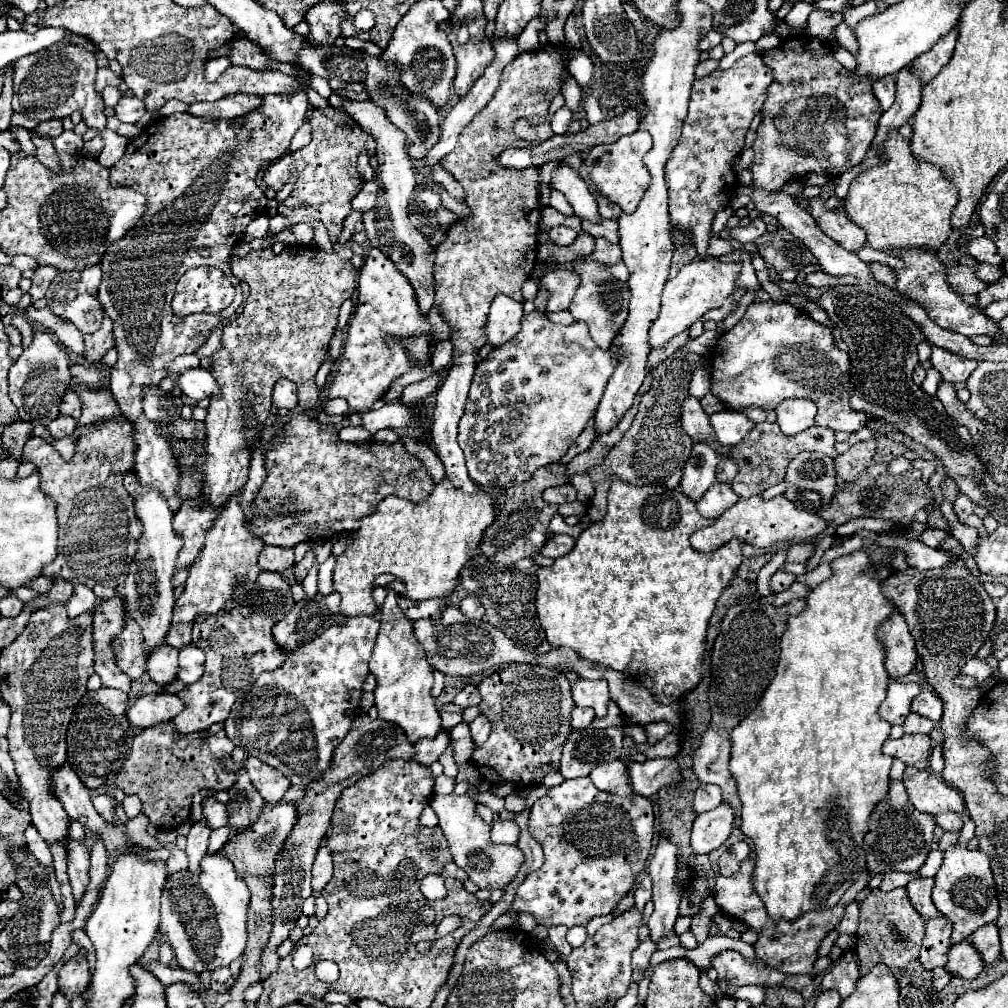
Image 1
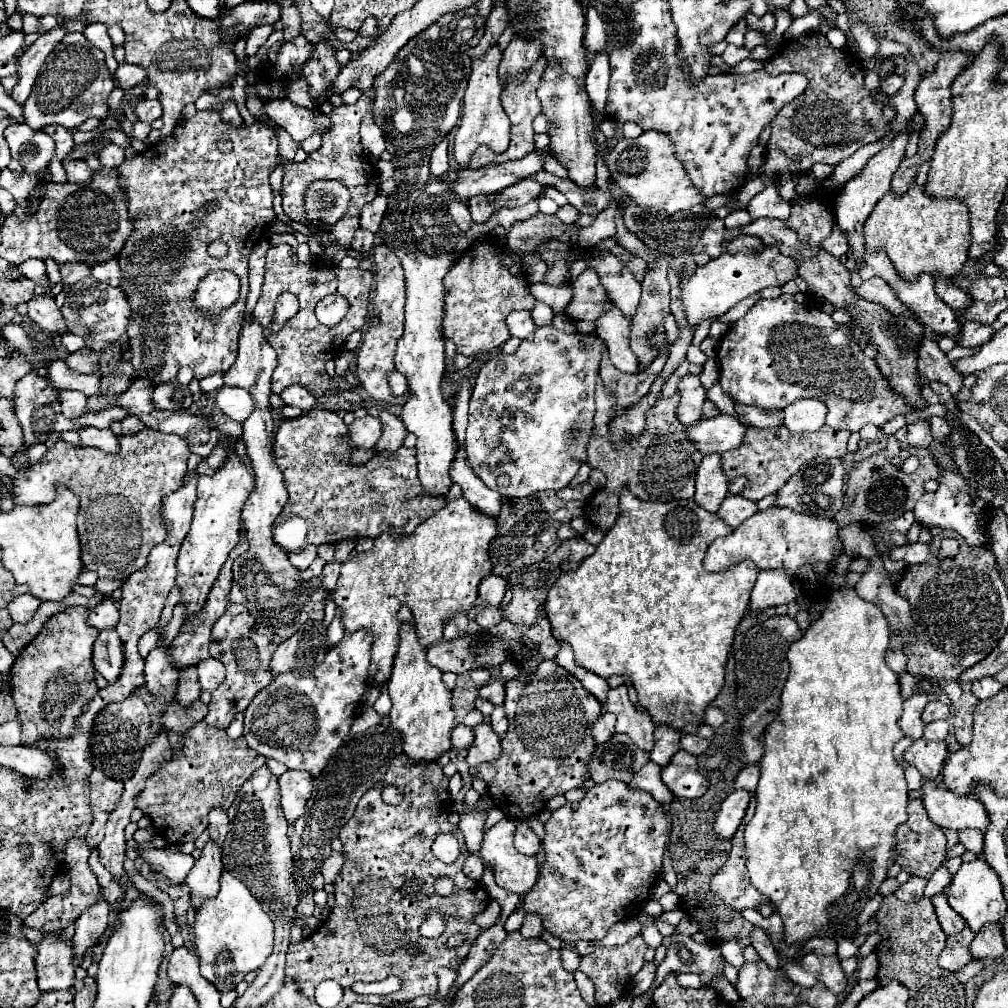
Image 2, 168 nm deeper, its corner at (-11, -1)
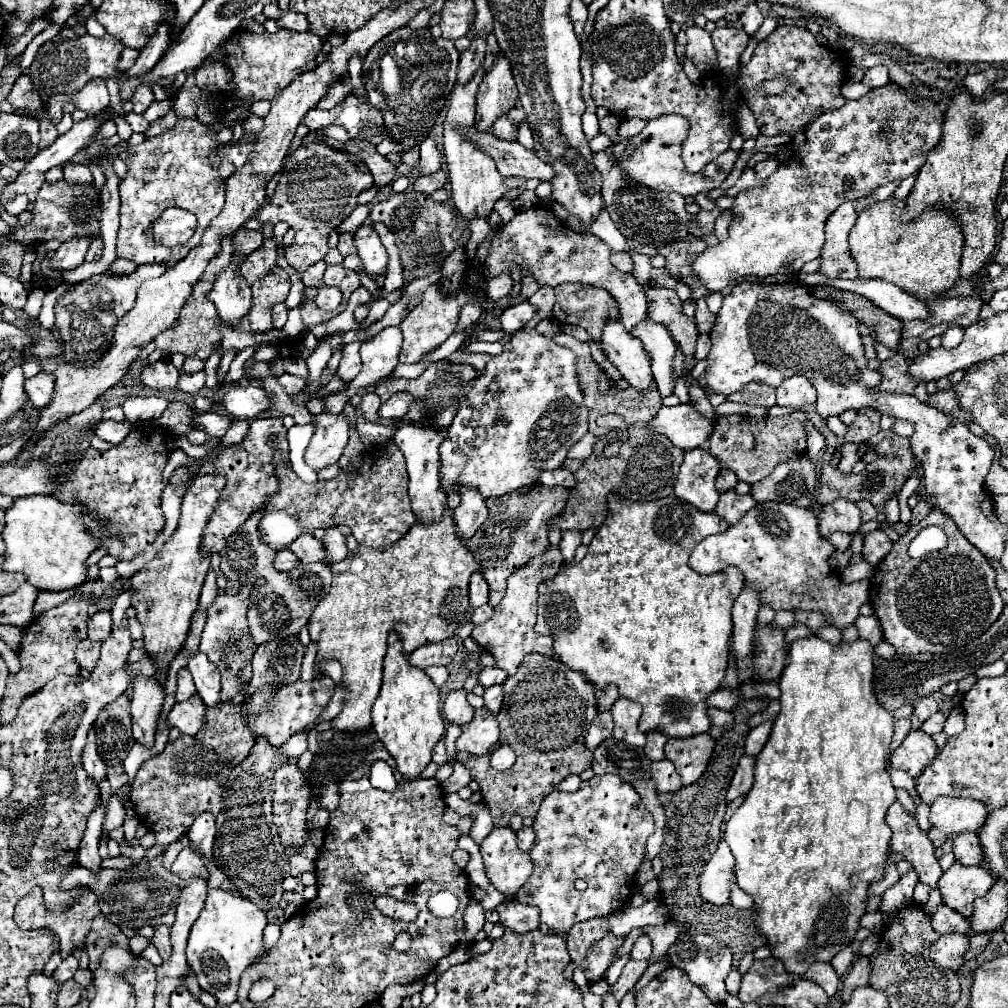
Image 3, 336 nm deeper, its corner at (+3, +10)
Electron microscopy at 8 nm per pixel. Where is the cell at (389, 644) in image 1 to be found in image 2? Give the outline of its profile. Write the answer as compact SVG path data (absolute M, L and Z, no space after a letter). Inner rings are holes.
M403 607L397 615L401 623L401 643L395 657L393 673L387 683L389 697L393 701L389 719L391 727L403 737L403 753L415 765L419 761L437 761L443 753L451 749L451 729L455 727L455 717L451 709L451 691L441 681L441 671L427 665L425 649L415 635L415 621L409 607Z

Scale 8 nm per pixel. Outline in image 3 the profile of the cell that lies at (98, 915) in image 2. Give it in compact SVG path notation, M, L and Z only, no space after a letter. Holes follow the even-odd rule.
M73 950L71 954L67 954L67 956L63 958L61 966L53 972L53 976L57 978L57 982L65 982L65 980L71 980L71 978L73 978L81 954L83 954L83 950Z

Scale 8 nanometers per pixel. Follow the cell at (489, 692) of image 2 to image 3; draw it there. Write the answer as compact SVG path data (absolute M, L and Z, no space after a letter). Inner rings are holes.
M483 668L479 674L477 674L477 678L479 678L479 684L483 686L483 688L489 688L489 686L493 686L493 684L503 684L505 682L505 678L507 678L507 674L505 674L505 670L501 670L501 668Z

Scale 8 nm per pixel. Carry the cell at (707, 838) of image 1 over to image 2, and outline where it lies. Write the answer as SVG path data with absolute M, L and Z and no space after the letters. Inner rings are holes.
M737 789L735 793L731 793L725 803L721 805L721 811L715 819L715 833L723 839L731 839L733 833L737 831L737 827L741 825L745 811L749 807L749 801L753 797L753 791L747 789Z

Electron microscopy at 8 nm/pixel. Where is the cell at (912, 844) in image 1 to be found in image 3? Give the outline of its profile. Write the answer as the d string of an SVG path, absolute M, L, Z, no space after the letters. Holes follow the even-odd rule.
M893 802L889 808L887 824L893 830L891 850L913 864L913 870L919 874L921 882L925 882L929 888L935 888L943 870L937 862L927 832L919 828L915 816L911 816L899 802Z

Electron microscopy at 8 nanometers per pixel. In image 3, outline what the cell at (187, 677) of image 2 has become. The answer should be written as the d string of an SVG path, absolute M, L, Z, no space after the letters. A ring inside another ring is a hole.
M181 668L179 674L177 674L177 694L175 694L175 700L183 702L183 700L187 700L193 694L195 694L193 678L191 678L191 674L189 674L187 668Z

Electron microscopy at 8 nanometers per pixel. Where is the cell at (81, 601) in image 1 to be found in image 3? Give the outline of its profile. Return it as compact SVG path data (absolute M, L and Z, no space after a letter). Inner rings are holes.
M99 610L87 620L89 628L89 638L103 642L109 636L109 626L111 626L111 612L109 610Z

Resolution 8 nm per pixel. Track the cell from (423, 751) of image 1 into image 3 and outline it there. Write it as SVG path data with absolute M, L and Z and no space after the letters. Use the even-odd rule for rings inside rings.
M453 690L443 702L443 716L451 724L467 724L473 718L473 706L465 700L465 690Z

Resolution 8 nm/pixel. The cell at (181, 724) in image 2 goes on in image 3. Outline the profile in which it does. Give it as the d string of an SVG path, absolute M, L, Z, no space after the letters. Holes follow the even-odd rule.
M193 694L189 700L177 702L171 708L167 716L167 724L171 728L179 728L181 734L197 734L197 730L205 722L203 716L205 716L205 704L197 694Z

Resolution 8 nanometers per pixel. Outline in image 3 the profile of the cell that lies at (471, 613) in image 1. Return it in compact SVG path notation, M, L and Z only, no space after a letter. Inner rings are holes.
M483 604L483 606L473 610L471 620L473 620L473 624L483 624L483 622L487 622L491 618L491 614L493 614L493 608L489 604Z

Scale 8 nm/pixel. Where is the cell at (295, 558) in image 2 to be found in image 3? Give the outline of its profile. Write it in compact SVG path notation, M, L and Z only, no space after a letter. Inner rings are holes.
M301 534L291 546L289 550L303 562L303 564L309 564L309 562L327 562L325 560L325 550L323 550L323 544L319 540L315 540L313 536L309 534Z

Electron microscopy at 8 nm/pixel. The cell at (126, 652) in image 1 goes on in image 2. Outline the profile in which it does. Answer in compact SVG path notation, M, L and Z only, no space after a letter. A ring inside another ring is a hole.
M155 629L147 631L147 633L139 639L139 653L141 653L141 657L147 657L147 653L149 653L151 649L155 649L157 641L159 641L159 633L157 633Z

